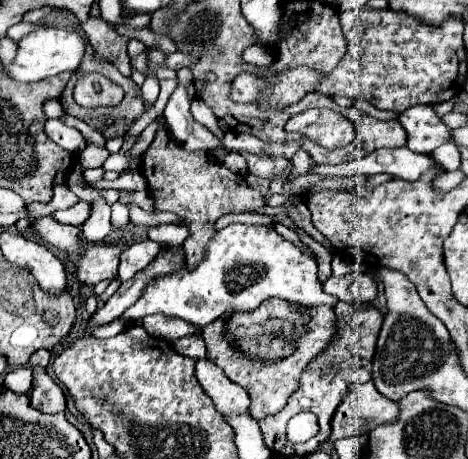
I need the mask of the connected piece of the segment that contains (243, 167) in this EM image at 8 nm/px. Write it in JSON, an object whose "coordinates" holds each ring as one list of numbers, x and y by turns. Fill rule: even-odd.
{"coordinates":[[228,153,224,157,224,165,235,174,245,176,248,174,248,166,245,158,238,153]]}

